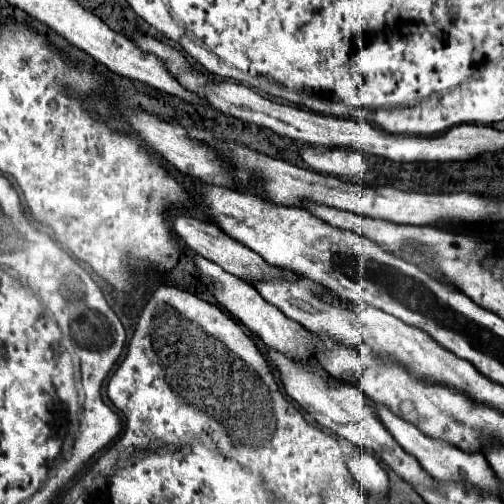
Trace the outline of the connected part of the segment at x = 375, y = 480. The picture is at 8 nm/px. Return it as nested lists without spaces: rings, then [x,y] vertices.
[[[361,450],[359,458],[349,460],[349,470],[361,484],[361,488],[375,496],[385,496],[389,490],[387,472],[383,470],[381,462],[367,450]]]

